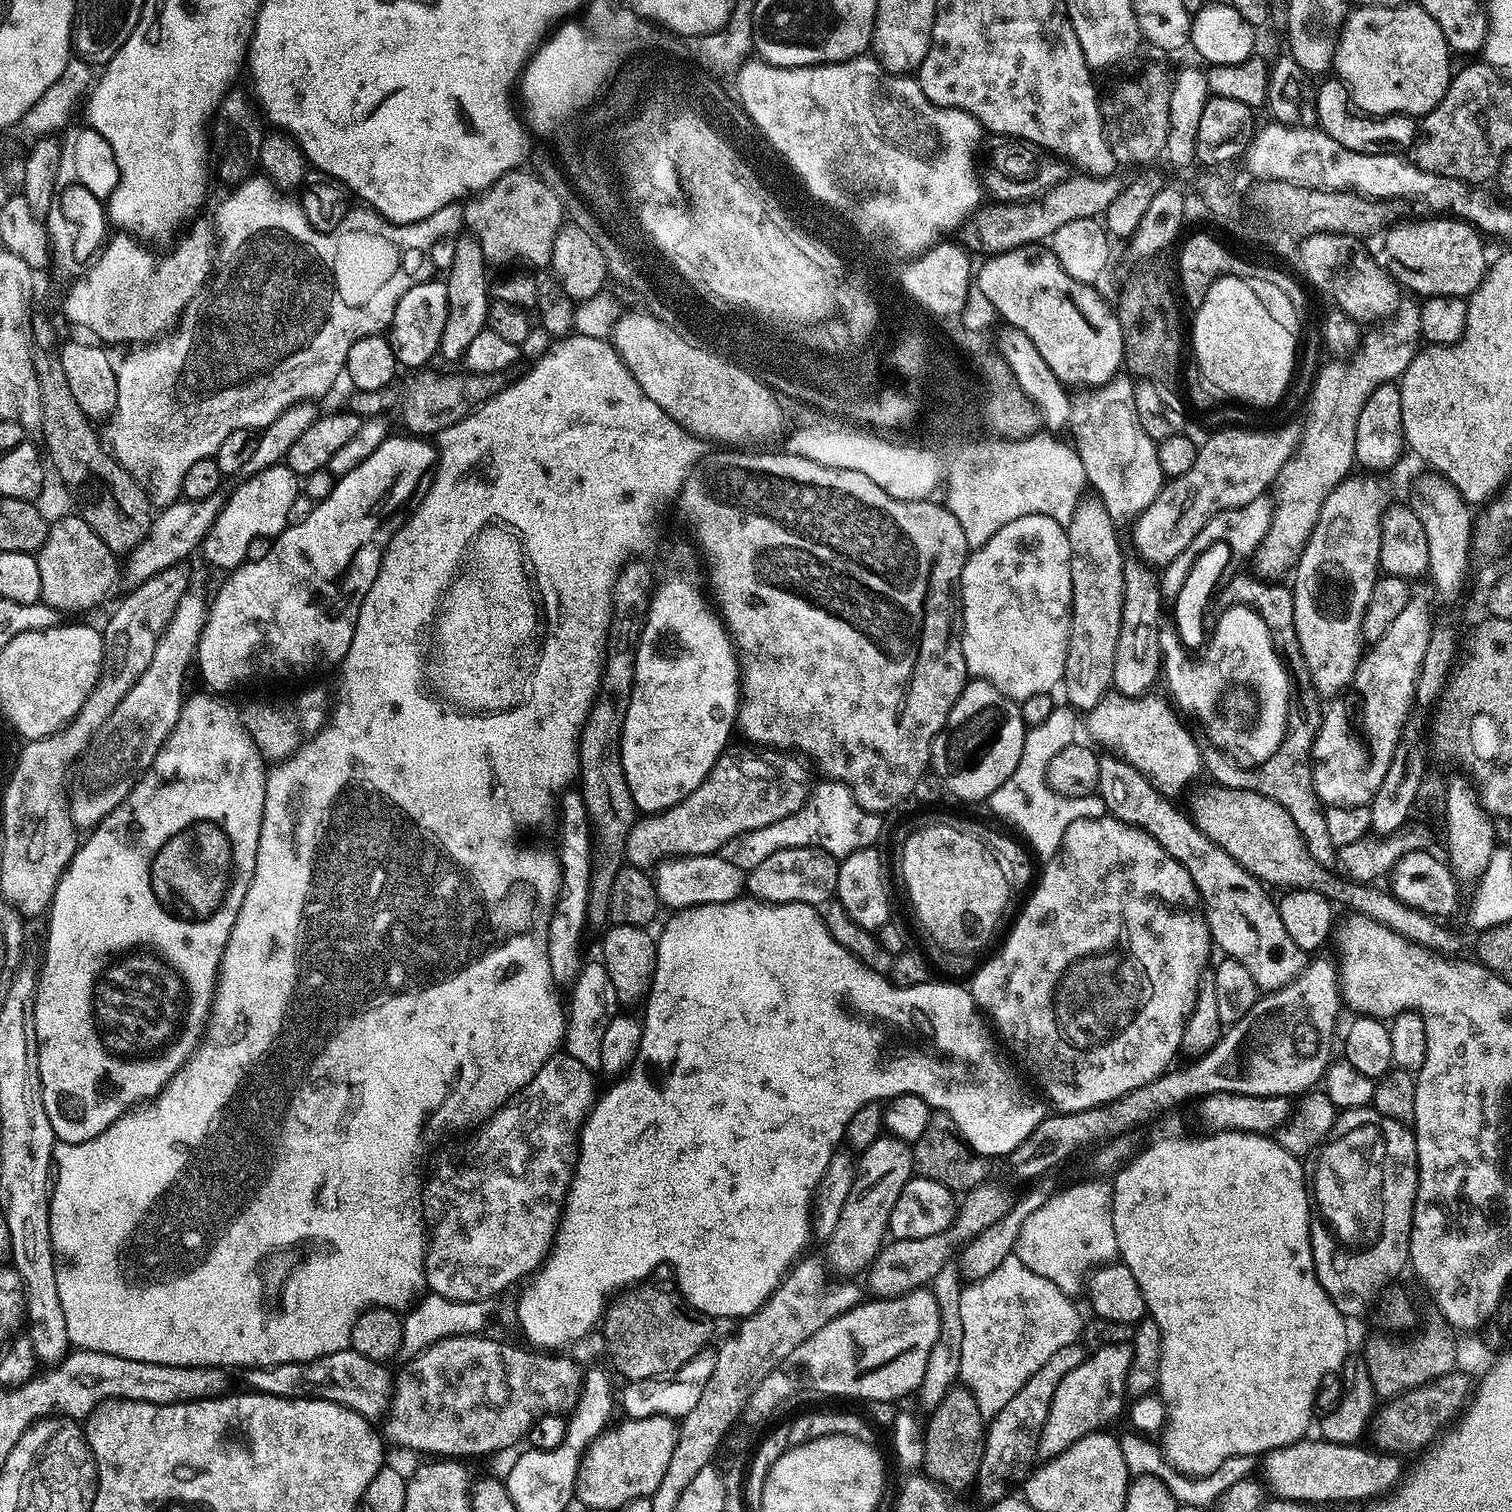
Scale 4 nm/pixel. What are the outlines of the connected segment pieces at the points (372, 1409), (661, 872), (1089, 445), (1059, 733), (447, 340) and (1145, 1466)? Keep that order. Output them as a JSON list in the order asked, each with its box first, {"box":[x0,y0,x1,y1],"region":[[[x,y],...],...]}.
[{"box":[247,1346,394,1422],"region":[[[349,1346],[334,1354],[319,1356],[306,1362],[286,1362],[282,1366],[269,1368],[249,1368],[247,1387],[265,1392],[268,1396],[290,1398],[291,1400],[329,1400],[343,1404],[354,1410],[359,1416],[376,1422],[380,1416],[380,1396],[391,1397],[394,1392],[394,1376],[383,1364],[376,1364],[370,1358],[363,1357]]]},{"box":[654,854,746,910],"region":[[[718,854],[667,860],[655,869],[654,879],[661,905],[668,910],[739,900],[746,892],[745,869],[734,866],[734,862],[726,862],[726,858]]]},{"box":[1070,374,1166,522],"region":[[[1120,374],[1105,384],[1093,387],[1091,390],[1080,390],[1080,393],[1071,397],[1072,419],[1070,429],[1076,434],[1074,447],[1079,454],[1082,466],[1085,467],[1087,483],[1097,492],[1098,498],[1103,501],[1110,518],[1117,522],[1123,522],[1131,516],[1139,515],[1147,510],[1150,502],[1158,498],[1163,490],[1166,477],[1162,466],[1158,462],[1156,453],[1157,441],[1142,430],[1138,422],[1138,410],[1134,406],[1134,384],[1127,375]]]},{"box":[986,706,1107,862],"region":[[[1071,706],[1063,707],[1053,707],[1046,722],[1025,731],[1022,758],[1018,758],[1014,774],[1010,774],[1010,778],[1006,778],[1006,782],[1002,782],[1002,786],[998,786],[998,790],[994,790],[994,794],[990,794],[986,801],[987,807],[992,807],[992,812],[998,819],[1005,820],[1010,827],[1021,832],[1019,835],[1027,841],[1031,851],[1037,857],[1040,855],[1041,861],[1044,862],[1051,860],[1052,855],[1060,849],[1060,843],[1070,822],[1083,817],[1100,817],[1107,813],[1105,803],[1099,795],[1064,797],[1048,785],[1047,766],[1051,759],[1064,747],[1077,743],[1078,740],[1077,709]]]},{"box":[440,234,490,361],"region":[[[472,234],[461,235],[456,249],[452,252],[452,273],[446,276],[448,285],[448,313],[446,326],[442,330],[440,339],[441,357],[459,361],[464,352],[478,338],[478,334],[485,331],[488,307],[490,305],[490,280],[488,282],[489,265],[482,254],[482,246]]]},{"box":[1119,1430,1255,1509],"region":[[[1128,1430],[1128,1433],[1119,1435],[1120,1447],[1122,1449],[1122,1458],[1126,1461],[1127,1470],[1131,1475],[1147,1475],[1158,1477],[1171,1491],[1179,1505],[1195,1505],[1202,1509],[1211,1507],[1220,1496],[1234,1485],[1235,1482],[1247,1479],[1253,1472],[1255,1457],[1250,1455],[1235,1456],[1227,1459],[1216,1471],[1212,1471],[1208,1476],[1191,1477],[1188,1481],[1180,1480],[1180,1473],[1169,1466],[1164,1457],[1163,1449],[1149,1440],[1149,1437]]]}]

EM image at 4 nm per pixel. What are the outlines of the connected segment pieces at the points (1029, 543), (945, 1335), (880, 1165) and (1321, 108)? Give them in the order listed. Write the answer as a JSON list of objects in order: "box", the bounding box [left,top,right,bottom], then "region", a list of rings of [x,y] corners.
[{"box":[958,513,1072,702],"region":[[[1034,513],[1002,526],[988,542],[978,549],[969,551],[968,561],[962,570],[958,585],[958,616],[962,621],[958,639],[962,646],[962,654],[966,660],[969,677],[985,680],[987,684],[994,686],[1002,694],[1006,694],[1017,702],[1030,698],[1034,694],[1051,693],[1052,687],[1055,684],[1056,686],[1059,685],[1064,679],[1068,640],[1071,638],[1072,628],[1071,548],[1067,527],[1059,524],[1052,517]]]},{"box":[916,1260,964,1410],"region":[[[953,1260],[944,1264],[944,1267],[938,1271],[938,1274],[928,1285],[936,1300],[936,1306],[938,1306],[939,1332],[938,1338],[936,1338],[932,1350],[930,1350],[930,1355],[928,1355],[924,1378],[922,1378],[922,1382],[916,1391],[916,1398],[919,1398],[926,1410],[936,1408],[959,1379],[964,1331],[961,1312],[961,1294],[964,1284],[960,1282],[960,1275],[962,1274],[959,1263]]]},{"box":[826,1134,913,1277],"region":[[[881,1134],[874,1146],[859,1153],[856,1177],[850,1186],[846,1206],[842,1206],[842,1214],[838,1214],[838,1226],[834,1226],[834,1234],[826,1241],[827,1263],[830,1268],[832,1263],[833,1270],[844,1275],[841,1277],[855,1277],[852,1276],[855,1272],[863,1273],[875,1260],[889,1235],[888,1224],[892,1221],[898,1196],[913,1176],[912,1144],[907,1140]]]},{"box":[1316,78,1418,154],"region":[[[1338,78],[1331,79],[1316,88],[1316,116],[1319,127],[1330,138],[1334,138],[1334,142],[1346,146],[1346,150],[1358,150],[1362,154],[1404,154],[1416,143],[1418,124],[1413,117],[1370,116],[1353,110],[1347,86]]]}]

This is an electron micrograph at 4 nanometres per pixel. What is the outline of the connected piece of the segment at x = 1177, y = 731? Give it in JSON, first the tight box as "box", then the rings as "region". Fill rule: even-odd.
{"box":[1087,695,1202,798],"region":[[[1152,695],[1104,696],[1098,706],[1087,709],[1088,732],[1104,750],[1119,756],[1152,781],[1161,794],[1174,798],[1194,776],[1202,772],[1200,744],[1176,717],[1177,709],[1171,703],[1168,705],[1166,701]]]}

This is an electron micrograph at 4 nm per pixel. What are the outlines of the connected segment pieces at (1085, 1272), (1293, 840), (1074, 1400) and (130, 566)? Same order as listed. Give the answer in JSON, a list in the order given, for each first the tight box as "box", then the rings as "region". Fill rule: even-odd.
[{"box":[1014,1180,1118,1297],"region":[[[1090,1180],[1086,1184],[1072,1184],[1061,1192],[1052,1192],[1045,1203],[1022,1223],[1014,1254],[1026,1262],[1034,1274],[1050,1278],[1050,1282],[1067,1296],[1079,1297],[1092,1274],[1113,1263],[1118,1256],[1111,1183],[1098,1184]]]},{"box":[1187,782,1344,900],"region":[[[1208,782],[1205,788],[1200,788],[1193,794],[1188,808],[1187,811],[1193,822],[1196,823],[1196,828],[1202,830],[1202,834],[1206,834],[1206,838],[1210,838],[1210,842],[1222,846],[1222,850],[1226,850],[1226,854],[1230,854],[1230,858],[1234,858],[1234,862],[1238,862],[1248,873],[1265,885],[1277,884],[1280,890],[1293,888],[1318,890],[1328,900],[1334,896],[1340,896],[1340,892],[1344,892],[1344,888],[1340,888],[1340,884],[1336,884],[1336,878],[1332,880],[1337,873],[1333,869],[1324,868],[1312,857],[1298,826],[1294,826],[1294,818],[1290,818],[1290,814],[1286,814],[1283,806],[1272,797],[1264,796],[1254,790],[1221,788],[1215,782]]]},{"box":[1036,1343,1131,1461],"region":[[[1131,1343],[1108,1344],[1089,1351],[1085,1355],[1082,1366],[1070,1370],[1062,1382],[1058,1382],[1058,1390],[1054,1390],[1052,1405],[1046,1418],[1046,1426],[1042,1426],[1040,1445],[1036,1447],[1036,1455],[1041,1461],[1052,1460],[1062,1450],[1074,1446],[1078,1438],[1086,1438],[1086,1434],[1105,1431],[1126,1408],[1126,1374],[1130,1372]]]},{"box":[122,494,225,590],"region":[[[217,494],[201,500],[185,500],[183,498],[175,504],[161,507],[155,513],[150,534],[141,541],[133,552],[127,553],[125,562],[122,564],[122,584],[124,588],[131,590],[142,586],[146,578],[154,578],[164,568],[177,567],[192,551],[199,549],[204,543],[208,531],[214,526],[218,514],[224,508],[225,497]]]}]

